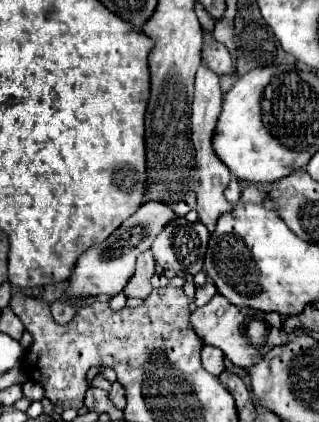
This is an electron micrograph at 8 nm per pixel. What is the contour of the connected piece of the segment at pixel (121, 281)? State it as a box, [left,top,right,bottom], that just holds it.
[66,200,176,296]

